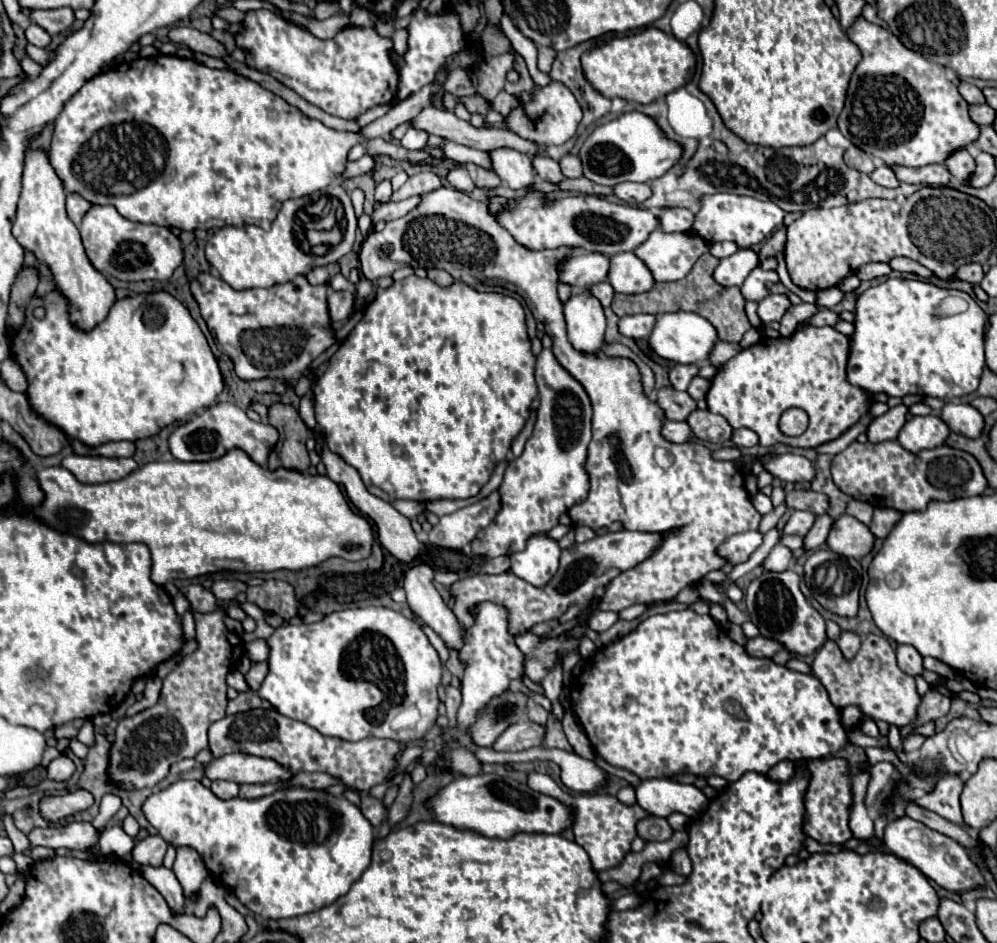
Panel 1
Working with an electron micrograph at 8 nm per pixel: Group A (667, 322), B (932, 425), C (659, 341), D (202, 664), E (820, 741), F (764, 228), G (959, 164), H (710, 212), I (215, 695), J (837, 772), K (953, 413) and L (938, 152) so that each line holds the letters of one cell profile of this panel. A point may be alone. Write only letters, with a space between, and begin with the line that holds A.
A C
B
D I
E
F H
G
J
K
L

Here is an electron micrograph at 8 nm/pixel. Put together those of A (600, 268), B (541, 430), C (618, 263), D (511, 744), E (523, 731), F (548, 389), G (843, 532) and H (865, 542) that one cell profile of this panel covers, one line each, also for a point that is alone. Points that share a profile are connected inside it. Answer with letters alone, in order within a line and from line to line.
A
B F
C
D E
G H

